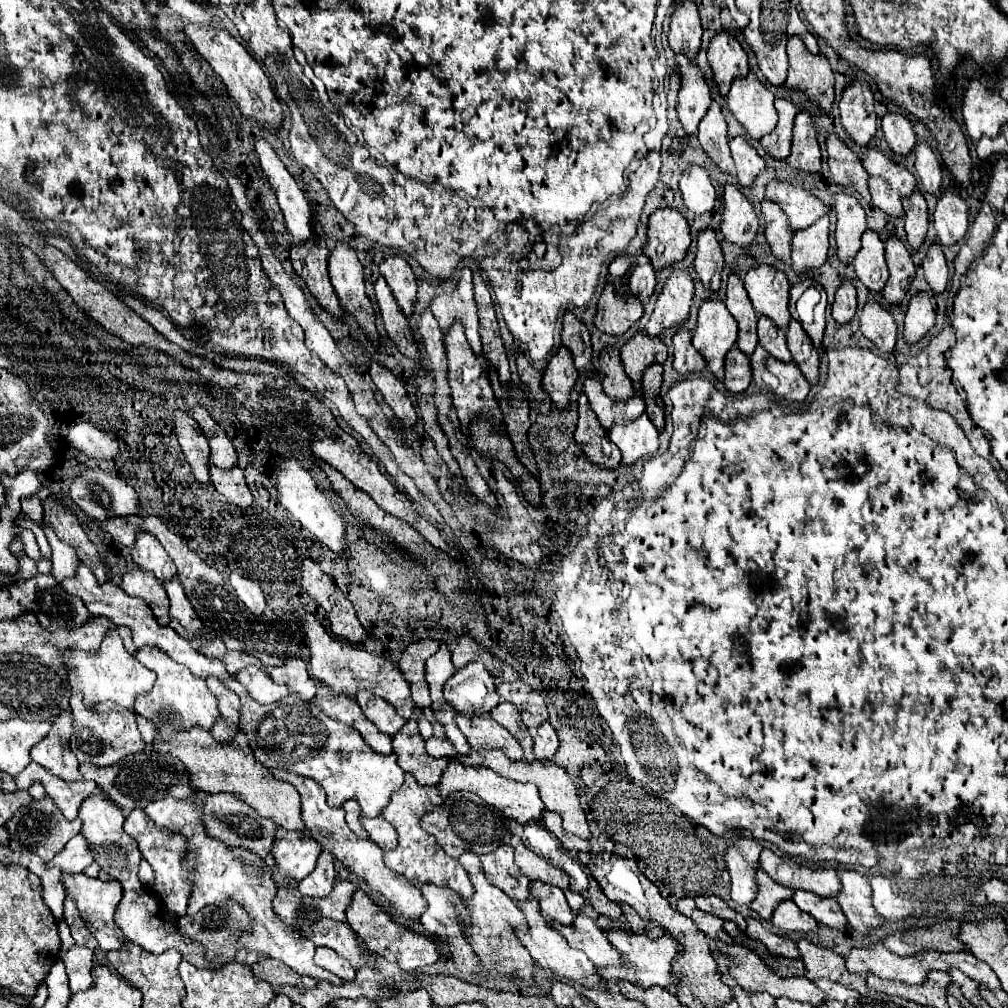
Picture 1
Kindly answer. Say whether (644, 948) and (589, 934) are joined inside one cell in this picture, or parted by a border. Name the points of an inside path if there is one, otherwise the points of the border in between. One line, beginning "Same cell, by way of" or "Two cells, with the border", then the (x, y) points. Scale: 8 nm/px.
Two cells, with the border (597, 968), (623, 967), (626, 965), (625, 959), (621, 958), (620, 950), (617, 950), (617, 947), (614, 947), (612, 943), (609, 942), (607, 932)

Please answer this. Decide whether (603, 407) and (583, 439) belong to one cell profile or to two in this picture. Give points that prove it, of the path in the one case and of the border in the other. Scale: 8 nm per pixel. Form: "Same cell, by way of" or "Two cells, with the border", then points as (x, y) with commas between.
Two cells, with the border (583, 392), (587, 395), (589, 406), (596, 413), (601, 426), (607, 430)

